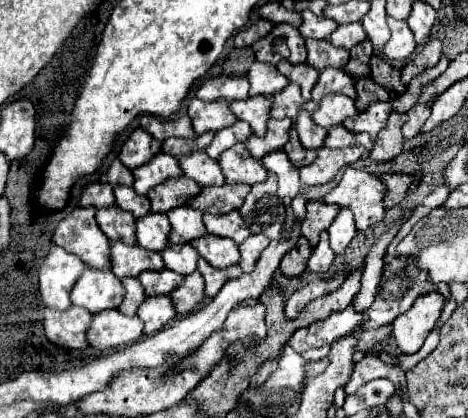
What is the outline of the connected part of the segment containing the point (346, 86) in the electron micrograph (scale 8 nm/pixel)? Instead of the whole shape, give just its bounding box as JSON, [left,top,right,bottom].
[312,69,356,101]

